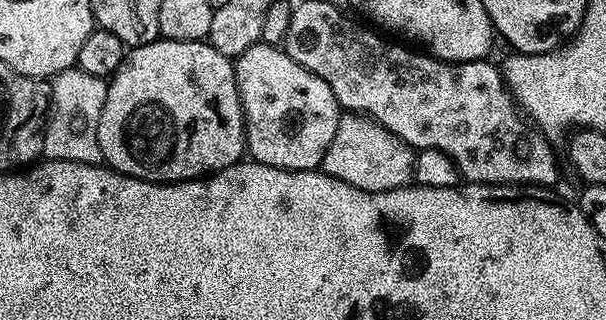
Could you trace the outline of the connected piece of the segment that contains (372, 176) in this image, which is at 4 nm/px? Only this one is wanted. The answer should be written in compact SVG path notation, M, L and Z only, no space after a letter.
M344 112L341 113L338 120L338 132L334 132L334 140L330 140L330 148L326 148L326 156L320 161L319 169L324 173L334 176L340 180L346 180L348 184L356 188L362 188L368 192L386 192L387 190L393 190L399 186L409 185L414 178L414 150L413 147L408 146L393 130L389 130L387 126L383 126L380 122L373 120L367 113L364 112Z

